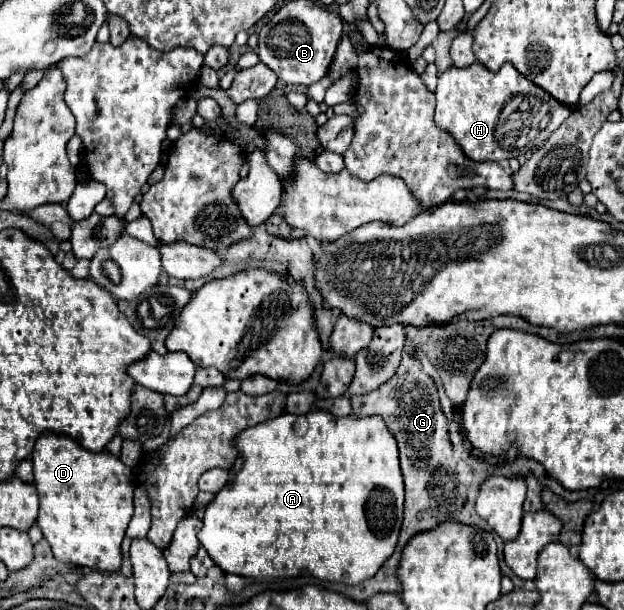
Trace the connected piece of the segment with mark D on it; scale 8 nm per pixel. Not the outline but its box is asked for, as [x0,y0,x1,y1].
[31,433,135,573]

